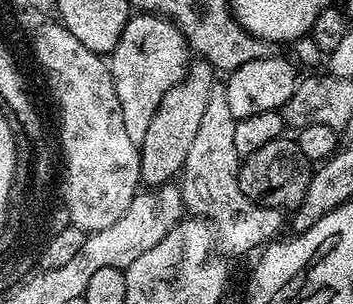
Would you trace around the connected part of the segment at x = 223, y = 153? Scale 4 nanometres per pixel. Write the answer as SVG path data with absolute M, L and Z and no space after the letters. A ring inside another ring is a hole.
M222 88L212 89L209 104L205 106L205 116L197 127L197 135L189 147L189 155L185 155L183 171L177 181L184 210L210 224L218 252L223 255L247 253L255 248L258 250L266 246L278 234L275 232L285 225L284 210L255 205L241 191L241 158L233 147L235 123L235 117L229 115L229 103L225 100Z

